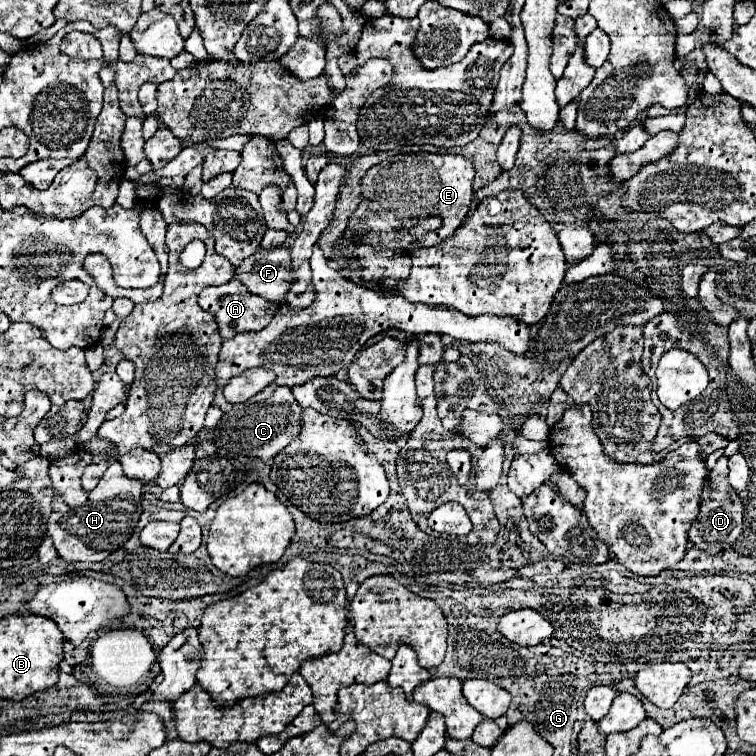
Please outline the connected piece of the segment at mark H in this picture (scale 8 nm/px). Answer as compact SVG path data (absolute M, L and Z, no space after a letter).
M73 452L67 460L55 460L49 466L49 476L53 484L53 512L47 520L47 534L53 538L53 544L59 556L67 562L103 562L111 552L115 552L127 536L135 530L141 516L141 486L139 480L127 480L123 476L121 464L115 462L101 476L95 490L85 492L81 488L81 474L91 462L89 452Z

